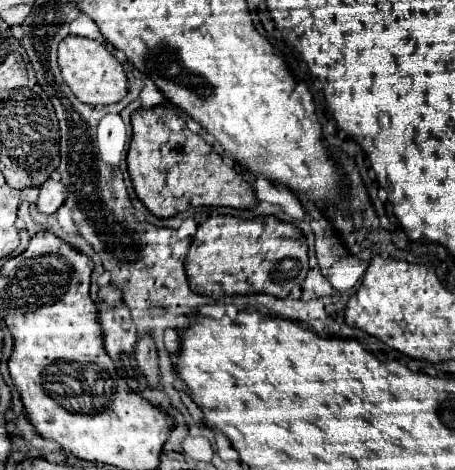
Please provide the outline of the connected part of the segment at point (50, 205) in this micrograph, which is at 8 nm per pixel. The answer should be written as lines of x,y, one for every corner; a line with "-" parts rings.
50,177
46,183
40,185
40,195
38,195
38,209
42,213
56,213
58,207
66,199
66,189
58,177

